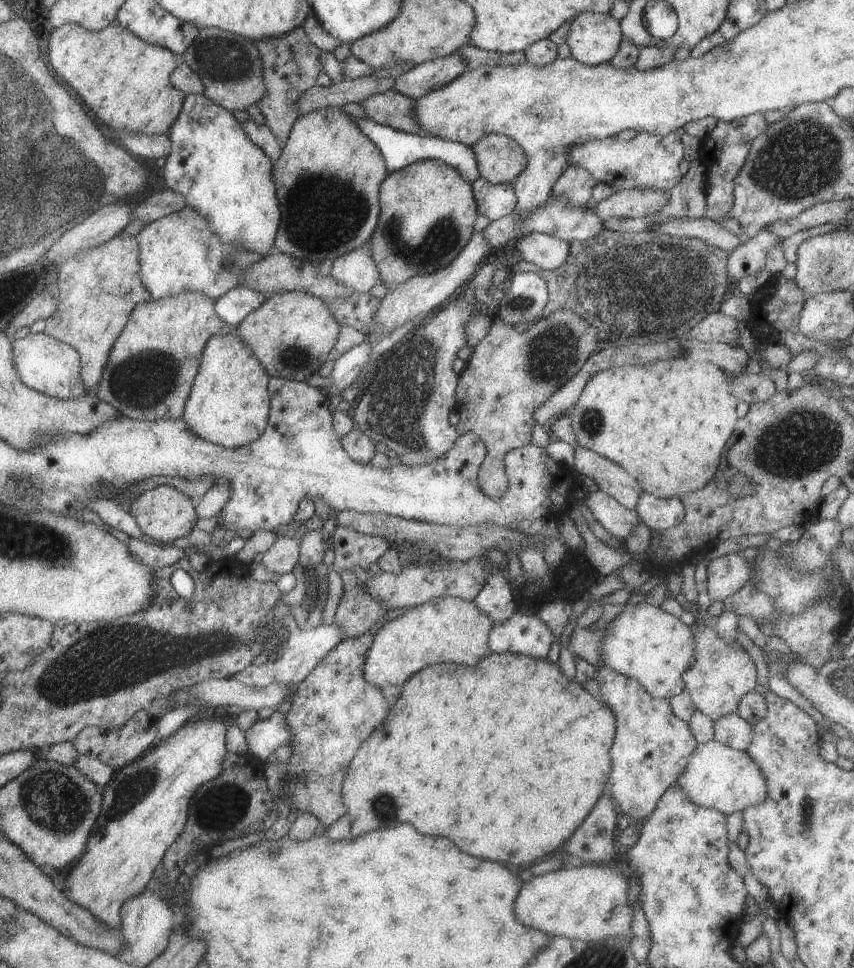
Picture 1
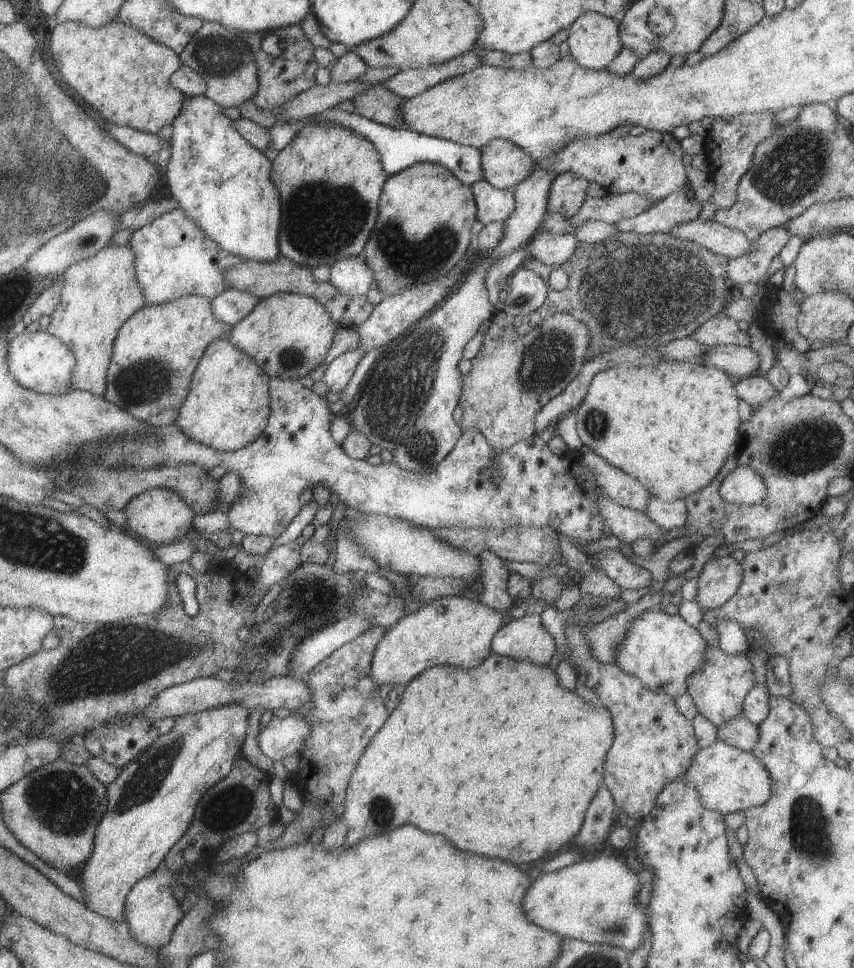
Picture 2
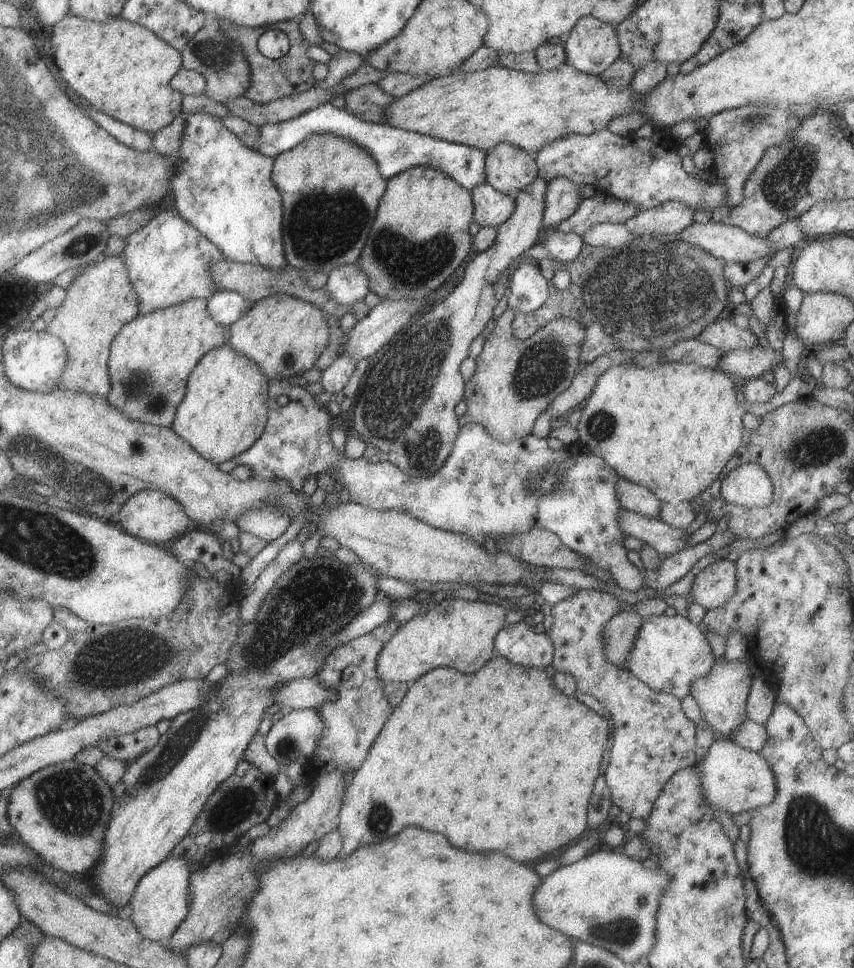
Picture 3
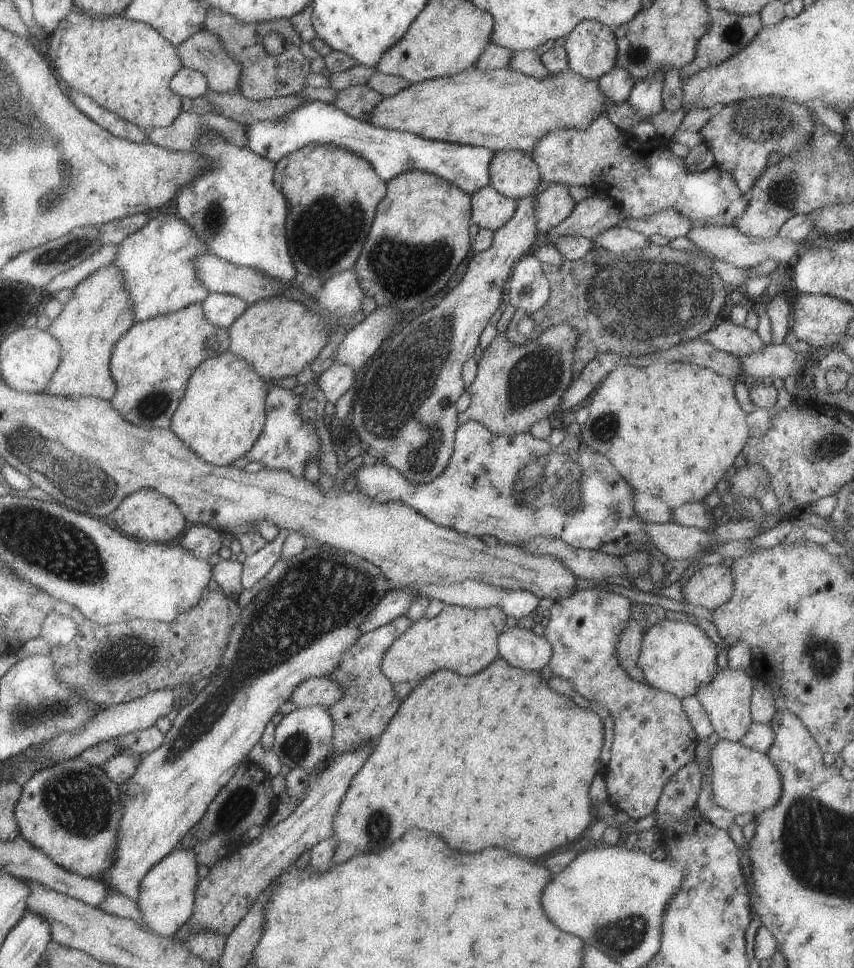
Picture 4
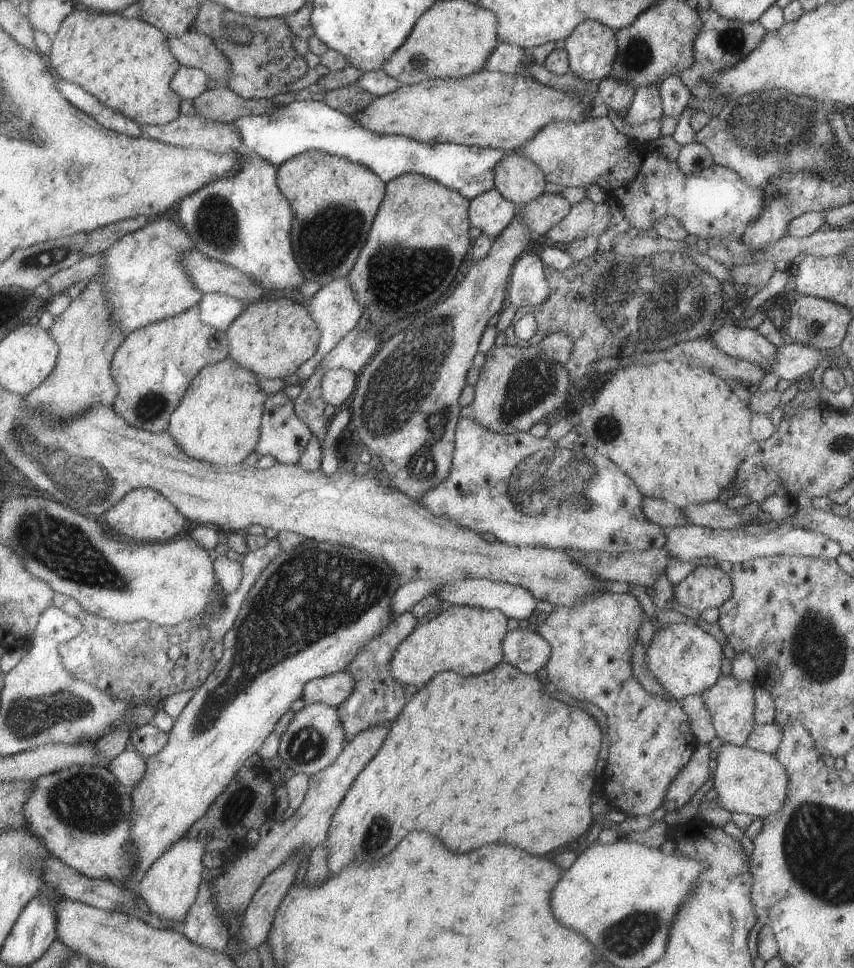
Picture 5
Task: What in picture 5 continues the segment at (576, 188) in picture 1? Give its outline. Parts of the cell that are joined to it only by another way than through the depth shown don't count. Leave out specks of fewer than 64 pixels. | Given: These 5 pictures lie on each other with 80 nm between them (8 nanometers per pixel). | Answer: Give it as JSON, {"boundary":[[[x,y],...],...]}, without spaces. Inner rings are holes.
{"boundary":[[[543,193],[528,204],[518,206],[516,217],[525,222],[531,234],[541,237],[567,215],[570,206],[560,193]]]}

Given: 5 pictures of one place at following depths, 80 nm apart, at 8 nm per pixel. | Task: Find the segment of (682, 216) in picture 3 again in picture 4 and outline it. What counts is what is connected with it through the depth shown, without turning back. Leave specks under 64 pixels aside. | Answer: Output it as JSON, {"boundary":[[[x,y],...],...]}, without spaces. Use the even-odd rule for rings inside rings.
{"boundary":[[[667,208],[659,210],[657,214],[651,214],[649,218],[639,220],[625,219],[626,228],[649,237],[657,234],[667,238],[669,241],[678,237],[685,237],[685,234],[693,227],[687,218]]]}

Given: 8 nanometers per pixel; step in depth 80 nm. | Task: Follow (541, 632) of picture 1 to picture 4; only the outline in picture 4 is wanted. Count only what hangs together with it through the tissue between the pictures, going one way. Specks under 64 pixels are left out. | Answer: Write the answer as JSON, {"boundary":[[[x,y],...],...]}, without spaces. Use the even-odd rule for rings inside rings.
{"boundary":[[[530,628],[506,629],[497,638],[499,657],[521,670],[540,671],[551,659],[552,649],[543,636],[533,634]]]}

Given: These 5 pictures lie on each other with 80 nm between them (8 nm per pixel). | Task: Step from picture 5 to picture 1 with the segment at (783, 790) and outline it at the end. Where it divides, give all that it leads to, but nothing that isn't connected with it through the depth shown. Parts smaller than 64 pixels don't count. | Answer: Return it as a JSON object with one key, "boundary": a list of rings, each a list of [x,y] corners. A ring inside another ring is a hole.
{"boundary":[[[714,738],[706,743],[696,743],[691,751],[687,764],[677,777],[676,784],[696,805],[718,810],[725,816],[737,811],[742,812],[745,807],[758,805],[767,796],[766,782],[757,765],[747,756],[745,751],[738,751],[723,746]]]}

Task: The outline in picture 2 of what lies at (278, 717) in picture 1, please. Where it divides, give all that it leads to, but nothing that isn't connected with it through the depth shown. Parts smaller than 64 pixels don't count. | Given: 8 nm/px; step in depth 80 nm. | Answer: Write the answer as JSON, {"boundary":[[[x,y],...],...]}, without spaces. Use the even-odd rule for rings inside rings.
{"boundary":[[[289,714],[284,718],[272,716],[269,722],[258,728],[257,746],[269,760],[280,760],[285,755],[297,752],[310,735],[310,724]]]}

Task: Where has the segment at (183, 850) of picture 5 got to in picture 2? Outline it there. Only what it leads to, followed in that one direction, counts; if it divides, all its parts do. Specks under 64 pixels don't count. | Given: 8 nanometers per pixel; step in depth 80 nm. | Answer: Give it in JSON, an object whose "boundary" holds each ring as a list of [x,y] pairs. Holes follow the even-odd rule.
{"boundary":[[[168,869],[163,874],[151,873],[139,879],[124,898],[124,920],[127,923],[131,938],[141,943],[144,947],[157,950],[169,942],[175,925],[180,921],[184,913],[179,909],[180,903],[171,894],[171,882],[173,878]]]}

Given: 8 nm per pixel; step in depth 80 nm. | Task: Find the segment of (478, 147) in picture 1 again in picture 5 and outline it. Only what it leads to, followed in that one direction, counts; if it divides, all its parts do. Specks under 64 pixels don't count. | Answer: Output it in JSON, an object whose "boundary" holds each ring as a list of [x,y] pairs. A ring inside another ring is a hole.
{"boundary":[[[515,151],[501,158],[495,164],[493,173],[494,189],[517,207],[539,198],[547,183],[543,172],[529,158]]]}

